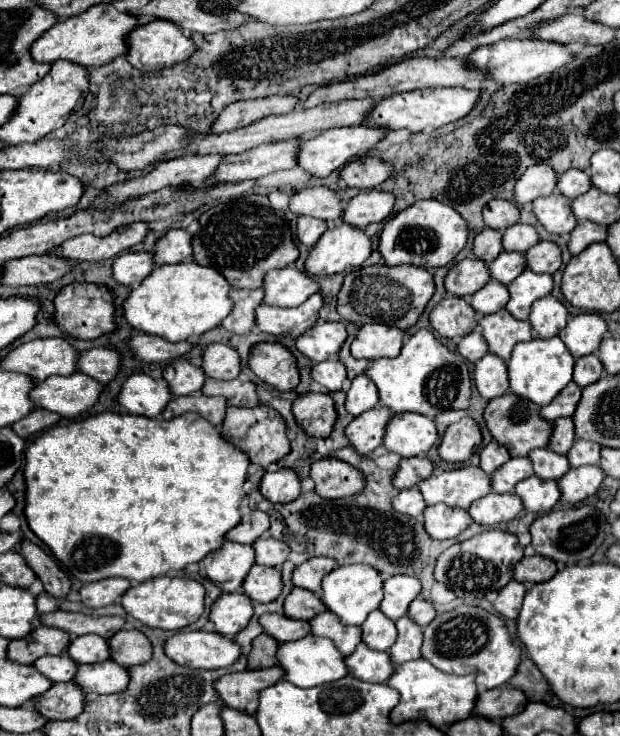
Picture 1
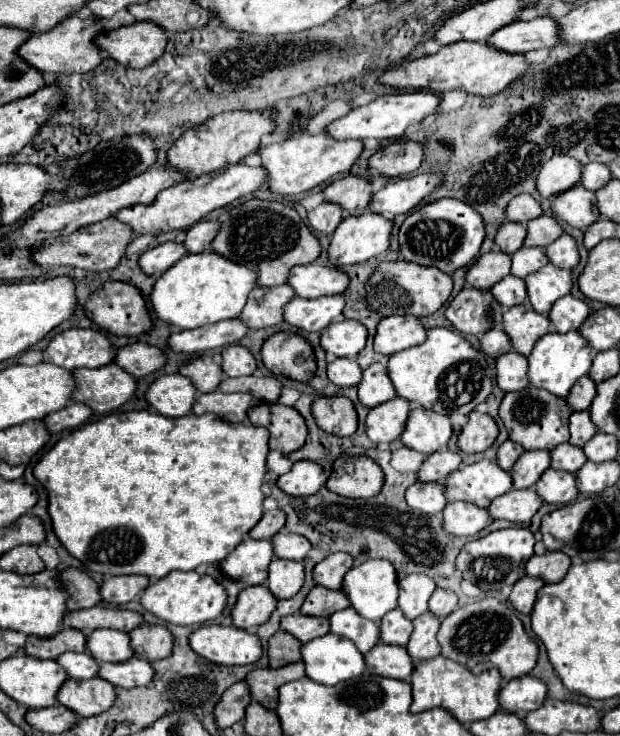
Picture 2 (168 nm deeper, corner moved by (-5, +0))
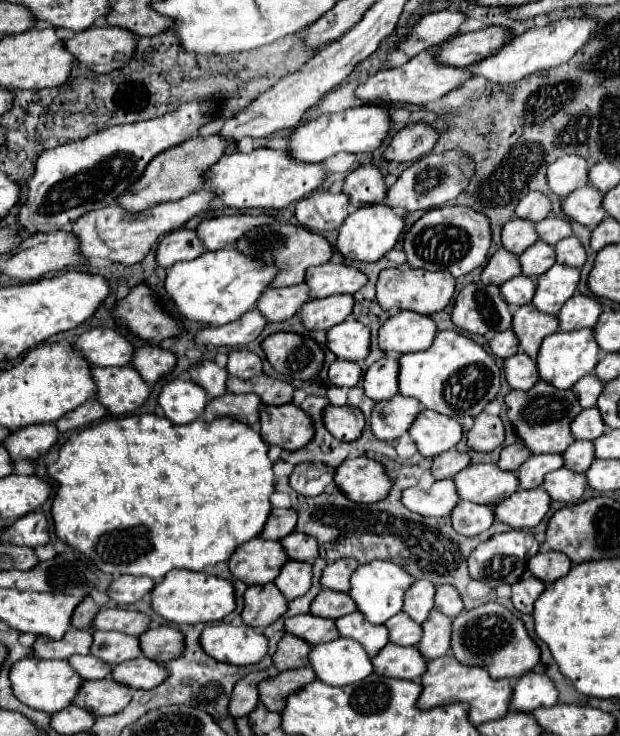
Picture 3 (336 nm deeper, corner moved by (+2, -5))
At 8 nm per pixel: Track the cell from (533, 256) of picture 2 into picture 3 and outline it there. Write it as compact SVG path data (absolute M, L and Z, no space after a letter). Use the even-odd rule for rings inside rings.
M537 241L519 255L519 263L521 273L535 279L543 275L547 269L551 269L551 265L555 263L555 249L545 241Z

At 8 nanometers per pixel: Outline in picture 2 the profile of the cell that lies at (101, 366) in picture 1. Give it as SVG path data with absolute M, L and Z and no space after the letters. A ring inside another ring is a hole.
M134 342L118 350L116 354L116 364L120 364L128 374L140 378L148 376L156 370L160 370L166 364L166 354L164 350L144 344L144 342Z

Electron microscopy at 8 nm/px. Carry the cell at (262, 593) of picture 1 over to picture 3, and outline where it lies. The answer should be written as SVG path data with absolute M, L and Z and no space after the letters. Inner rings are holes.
M287 561L273 583L285 599L297 599L311 587L311 565L303 561Z

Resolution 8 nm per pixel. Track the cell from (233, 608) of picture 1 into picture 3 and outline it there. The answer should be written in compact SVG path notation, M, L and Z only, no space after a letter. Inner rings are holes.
M273 583L253 585L243 595L241 619L253 629L263 629L275 623L287 611L287 601Z

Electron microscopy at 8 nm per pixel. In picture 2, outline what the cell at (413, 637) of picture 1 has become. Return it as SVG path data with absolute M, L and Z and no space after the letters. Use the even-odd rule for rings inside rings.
M426 612L414 620L414 632L408 642L408 652L414 660L428 660L440 654L440 644L436 640L442 618Z

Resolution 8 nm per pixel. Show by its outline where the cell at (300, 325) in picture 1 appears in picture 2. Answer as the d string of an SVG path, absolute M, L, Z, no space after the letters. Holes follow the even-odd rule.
M324 296L324 298L294 298L284 308L284 320L304 332L320 332L344 310L344 296Z

